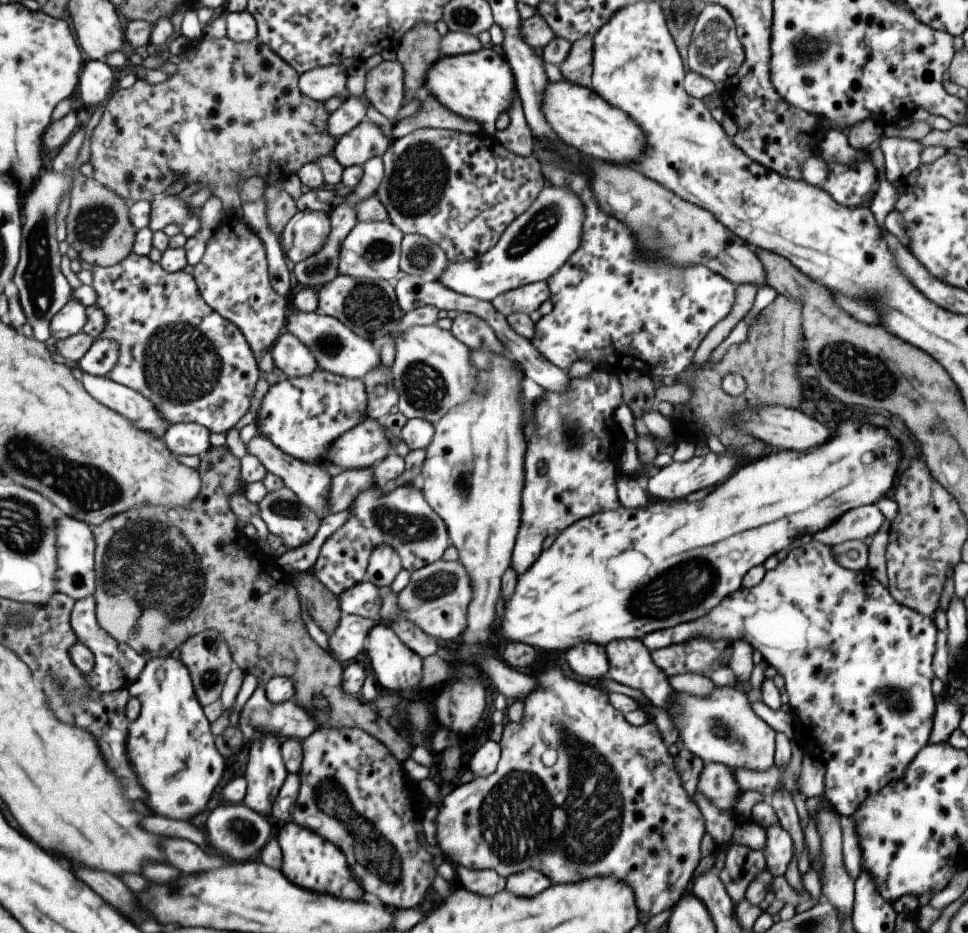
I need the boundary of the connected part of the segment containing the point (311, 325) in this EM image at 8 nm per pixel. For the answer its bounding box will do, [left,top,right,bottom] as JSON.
[284,312,380,378]

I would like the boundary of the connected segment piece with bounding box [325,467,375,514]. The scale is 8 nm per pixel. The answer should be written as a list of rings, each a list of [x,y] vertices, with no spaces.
[[[372,467],[369,469],[345,469],[331,477],[328,491],[325,494],[327,514],[346,510],[352,498],[360,490],[375,484]]]

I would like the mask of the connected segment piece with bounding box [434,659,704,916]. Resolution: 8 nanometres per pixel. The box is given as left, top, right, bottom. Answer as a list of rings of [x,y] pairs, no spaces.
[[[554,659],[543,660],[532,669],[531,676],[536,685],[521,700],[522,715],[519,722],[505,720],[502,725],[501,738],[498,742],[500,755],[495,772],[444,792],[436,805],[435,842],[442,856],[451,860],[455,866],[473,870],[491,869],[503,878],[528,868],[542,872],[553,884],[574,883],[593,877],[615,877],[625,881],[631,887],[640,915],[653,916],[657,913],[661,914],[663,910],[669,911],[692,880],[693,870],[697,868],[700,859],[699,840],[704,834],[704,820],[701,813],[687,797],[681,787],[679,776],[673,769],[671,757],[674,749],[665,746],[657,732],[657,727],[651,720],[638,727],[629,725],[623,719],[623,714],[609,704],[607,694],[589,684],[582,684],[573,678],[568,678],[565,670],[555,665]]]

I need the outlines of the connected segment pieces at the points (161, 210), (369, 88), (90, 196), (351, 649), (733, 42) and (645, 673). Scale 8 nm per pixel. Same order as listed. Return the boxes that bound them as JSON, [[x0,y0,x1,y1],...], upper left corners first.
[[148,195,199,238],[364,60,404,120],[65,172,136,267],[328,613,377,662],[685,4,745,86],[603,639,673,710]]

